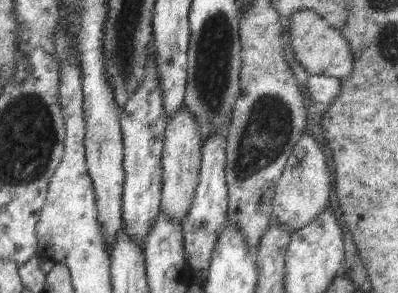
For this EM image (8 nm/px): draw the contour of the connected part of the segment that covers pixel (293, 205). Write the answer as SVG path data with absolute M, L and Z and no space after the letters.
M302 135L287 161L282 180L275 191L274 212L271 214L273 224L290 226L295 232L325 210L331 190L331 180L325 164L327 162L321 146L310 136Z

